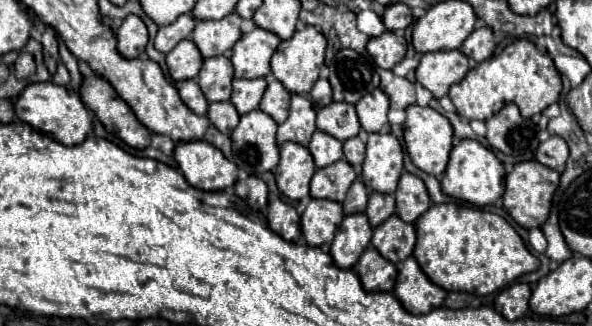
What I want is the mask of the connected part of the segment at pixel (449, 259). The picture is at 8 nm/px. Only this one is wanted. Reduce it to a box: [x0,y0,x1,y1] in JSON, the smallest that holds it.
[413,203,539,295]

